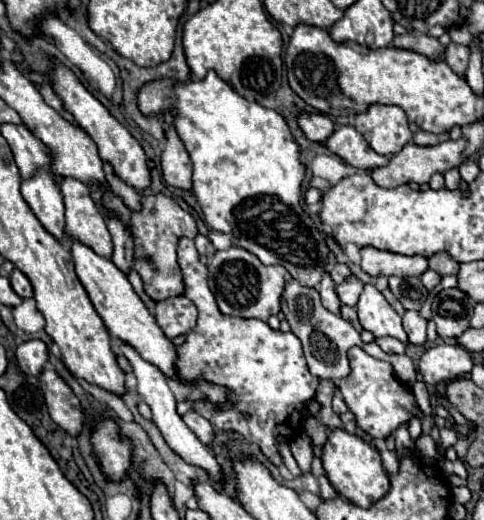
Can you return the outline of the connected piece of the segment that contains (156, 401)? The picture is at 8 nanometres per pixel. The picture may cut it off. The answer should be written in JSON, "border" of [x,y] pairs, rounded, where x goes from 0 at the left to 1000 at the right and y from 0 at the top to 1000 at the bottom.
{"border":[[[250,660],[250,679],[267,690],[267,698],[271,698],[271,706],[275,706],[275,717],[279,717],[279,725],[283,725],[283,752],[291,756],[295,771],[312,783],[316,813],[329,821],[329,829],[337,833],[337,840],[341,840],[341,848],[349,852],[349,860],[353,860],[366,875],[374,875],[386,890],[407,894],[407,898],[419,898],[424,906],[436,910],[436,917],[452,921],[452,894],[448,894],[444,879],[440,879],[440,875],[432,871],[432,863],[399,837],[399,829],[390,829],[390,821],[382,821],[378,806],[370,802],[370,794],[366,794],[366,787],[362,787],[362,783],[366,783],[366,771],[362,771],[362,763],[357,763],[357,752],[353,752],[349,740],[345,740],[345,725],[341,725],[324,706],[316,706],[316,702],[304,698],[304,694],[295,694],[275,667]]]}

